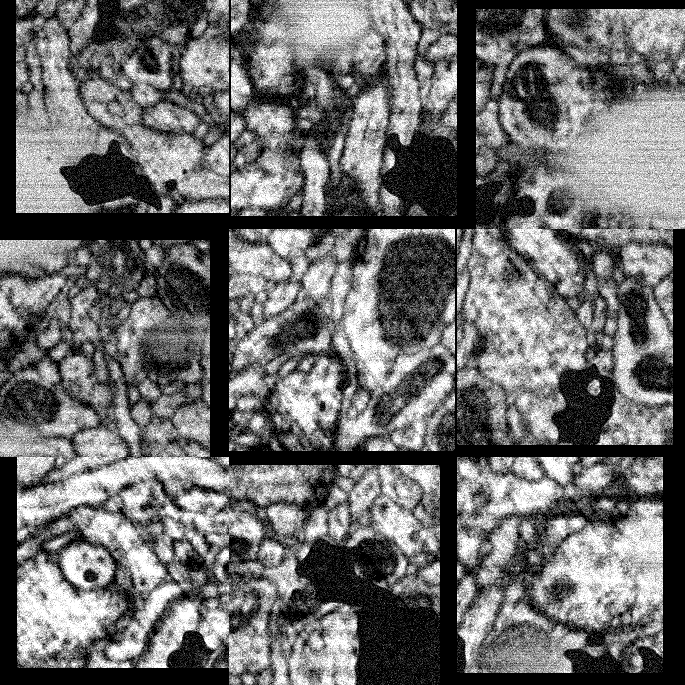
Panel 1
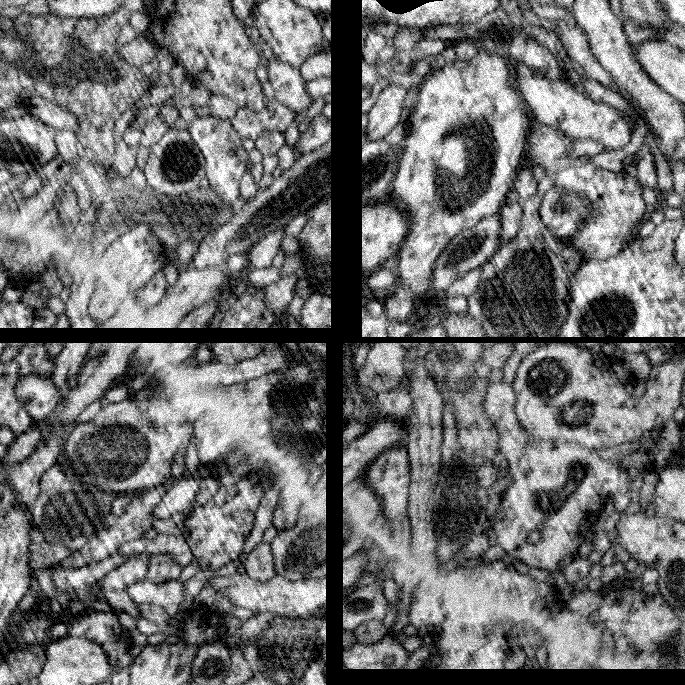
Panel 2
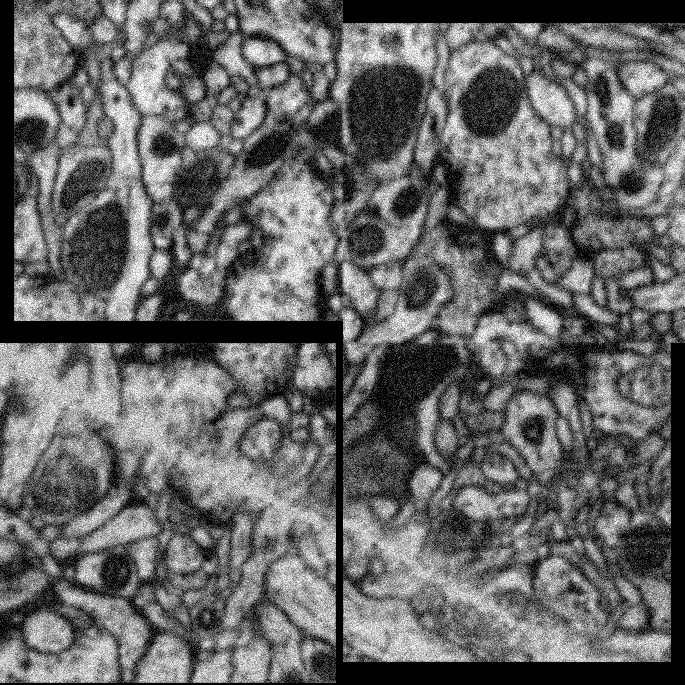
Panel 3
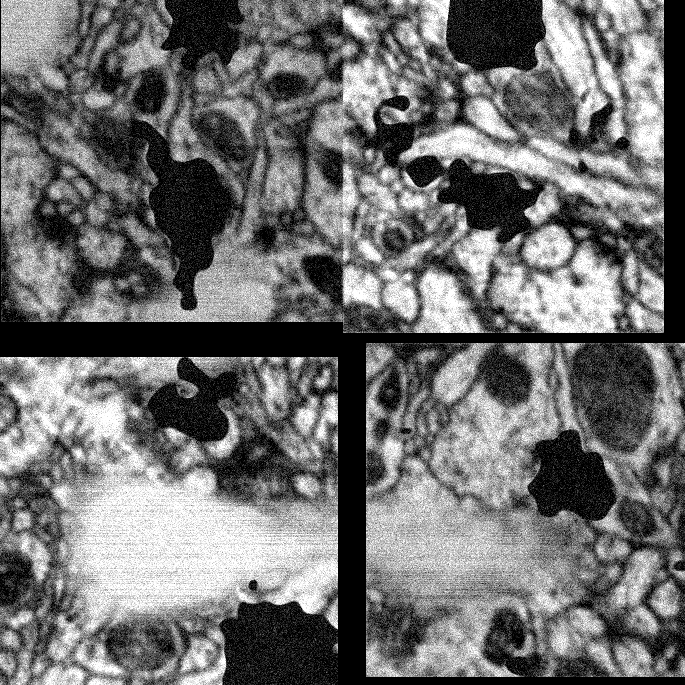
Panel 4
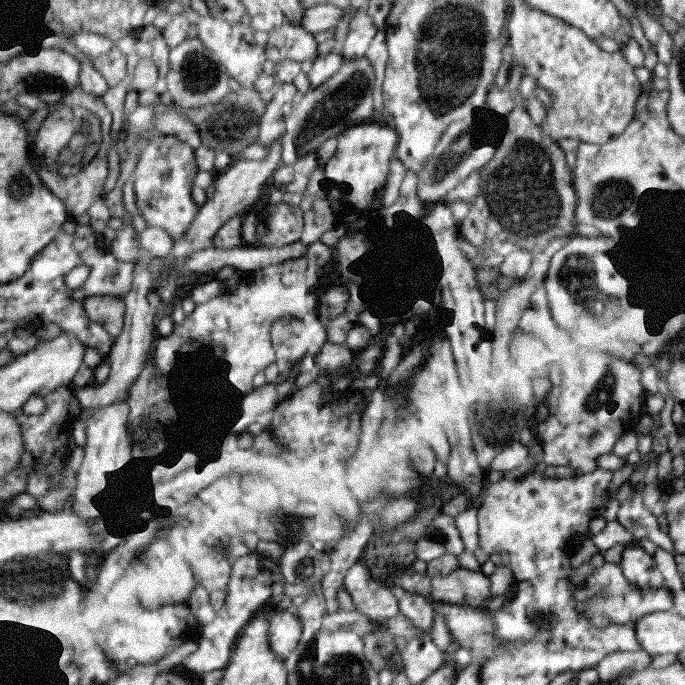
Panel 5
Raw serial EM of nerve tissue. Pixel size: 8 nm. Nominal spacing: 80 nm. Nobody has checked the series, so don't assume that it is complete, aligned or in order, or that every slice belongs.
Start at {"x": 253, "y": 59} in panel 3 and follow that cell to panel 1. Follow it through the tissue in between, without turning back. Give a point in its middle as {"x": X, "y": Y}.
{"x": 288, "y": 242}

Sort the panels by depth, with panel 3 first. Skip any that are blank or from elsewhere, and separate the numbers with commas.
3, 4, 1, 5, 2

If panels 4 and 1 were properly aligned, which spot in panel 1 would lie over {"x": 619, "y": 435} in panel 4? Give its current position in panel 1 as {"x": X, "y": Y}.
{"x": 409, "y": 326}

